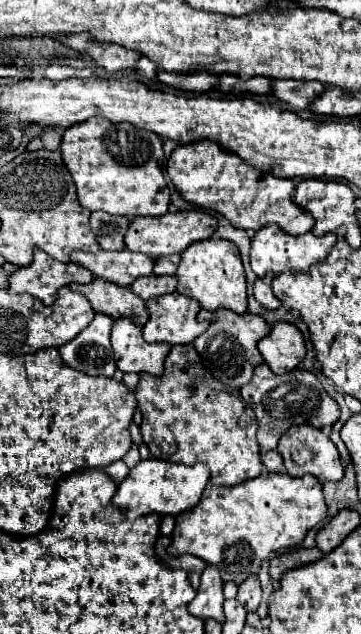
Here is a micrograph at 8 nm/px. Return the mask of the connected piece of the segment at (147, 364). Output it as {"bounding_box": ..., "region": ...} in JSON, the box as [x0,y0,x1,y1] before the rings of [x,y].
{"bounding_box":[112,319,172,377],"region":[[[116,319],[112,327],[112,349],[116,367],[124,373],[150,373],[160,377],[164,373],[164,359],[172,345],[148,343],[142,337],[142,327],[128,319]]]}

